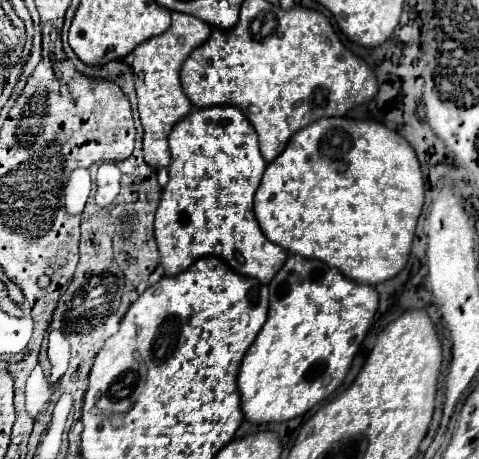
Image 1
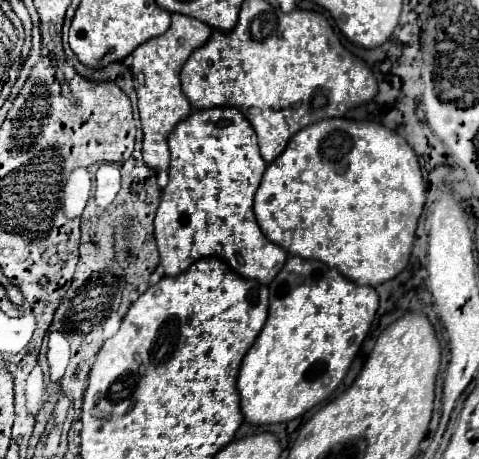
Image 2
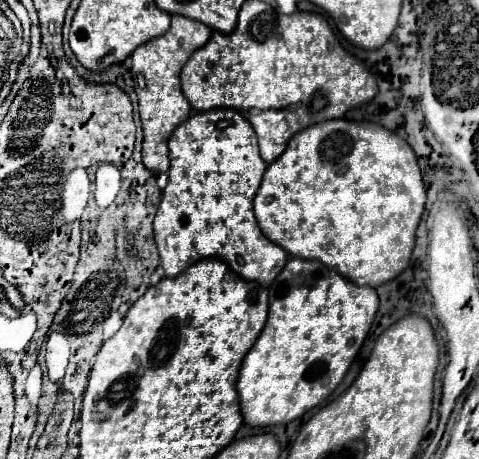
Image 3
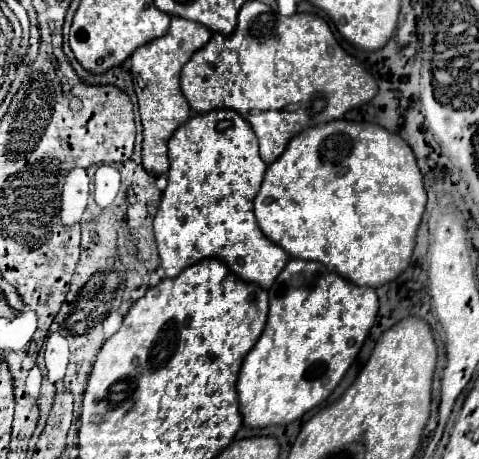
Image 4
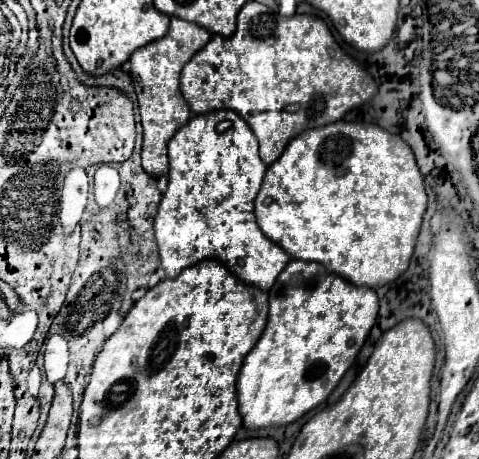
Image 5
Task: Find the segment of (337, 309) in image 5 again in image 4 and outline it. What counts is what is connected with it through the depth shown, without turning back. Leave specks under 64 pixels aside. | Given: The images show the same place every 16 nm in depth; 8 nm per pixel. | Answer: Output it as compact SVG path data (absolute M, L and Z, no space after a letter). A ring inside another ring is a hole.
M296 258L288 260L276 282L270 286L268 294L270 312L266 328L262 330L254 348L246 354L236 384L240 414L244 424L250 428L288 424L324 402L354 362L378 312L378 296L374 288L356 286L350 280L344 280L340 274L324 268L320 262Z

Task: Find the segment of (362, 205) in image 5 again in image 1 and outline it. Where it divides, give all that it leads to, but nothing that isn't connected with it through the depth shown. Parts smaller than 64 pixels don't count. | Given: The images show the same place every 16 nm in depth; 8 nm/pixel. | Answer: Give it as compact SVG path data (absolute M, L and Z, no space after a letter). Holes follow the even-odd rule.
M328 116L328 118L316 120L308 128L302 128L300 132L296 132L290 138L288 146L284 148L284 152L274 162L270 162L266 166L262 182L260 182L254 196L254 214L262 232L266 234L266 238L270 242L282 246L286 252L300 254L304 258L318 258L318 260L326 262L328 266L338 268L350 280L376 286L380 282L388 280L388 278L394 278L406 266L410 246L412 246L412 240L414 240L416 220L422 212L422 204L424 204L424 176L422 176L422 170L420 170L420 162L418 162L412 146L396 130L390 130L384 124L374 122L374 120L352 120L352 118Z

